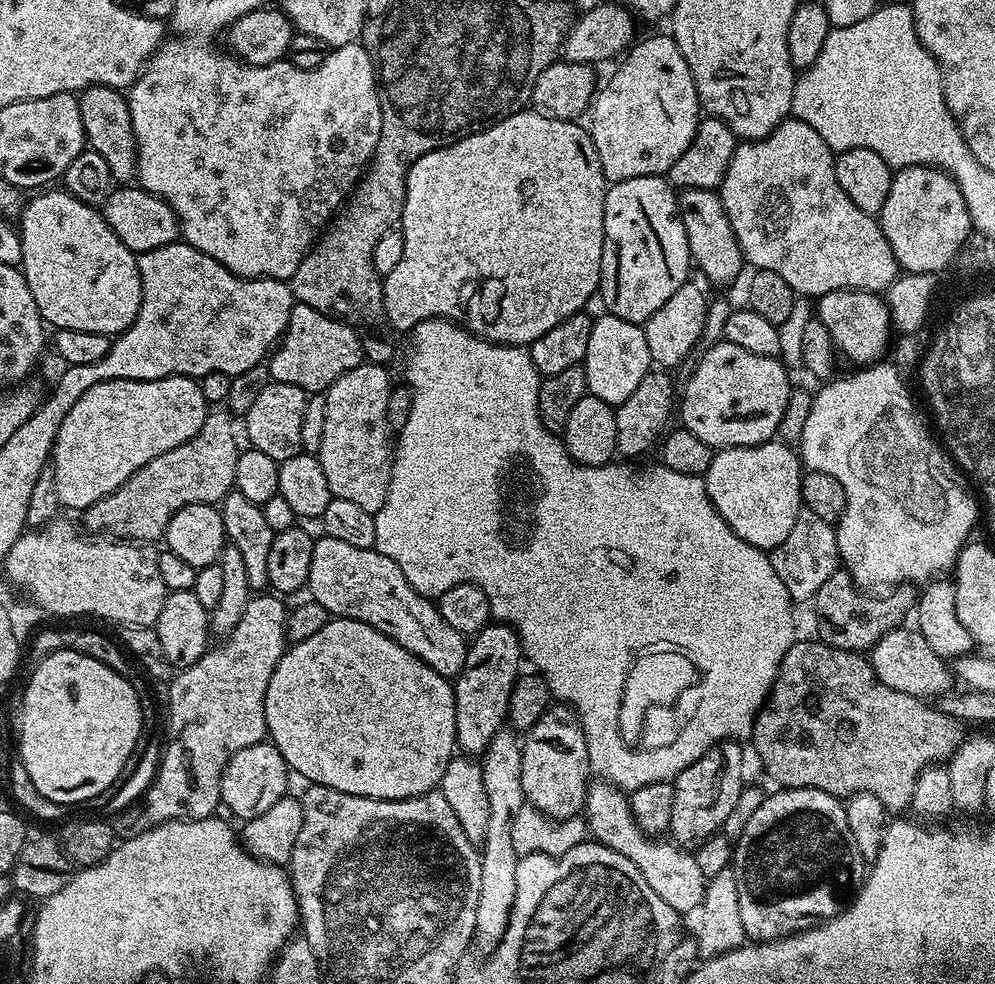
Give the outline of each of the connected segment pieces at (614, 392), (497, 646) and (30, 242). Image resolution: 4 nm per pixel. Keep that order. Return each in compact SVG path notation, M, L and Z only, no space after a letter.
M611 314L596 316L590 330L590 342L586 345L586 358L582 365L587 395L602 398L602 402L619 406L634 394L634 389L642 378L653 367L650 358L650 346L646 346L646 334L641 325L626 322L626 318L618 318Z
M489 622L471 637L467 651L464 668L454 678L456 746L464 754L483 754L486 746L490 746L490 738L494 738L509 719L511 694L522 672L522 649L520 638L511 626Z
M52 190L33 195L36 197L23 205L18 217L22 242L19 267L26 278L26 286L30 286L30 294L34 294L40 317L45 325L53 329L90 330L94 334L115 338L136 321L142 302L142 278L138 270L137 253L129 250L122 238L110 230L99 207L80 201L65 190L48 191Z

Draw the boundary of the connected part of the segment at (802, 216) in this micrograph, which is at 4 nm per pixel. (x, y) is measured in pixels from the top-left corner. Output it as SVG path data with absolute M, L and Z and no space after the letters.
M789 118L766 138L737 143L718 191L745 261L753 269L782 274L801 297L819 298L828 291L844 289L880 294L901 275L902 269L890 250L890 242L886 242L886 234L882 234L879 219L871 212L858 210L846 198L846 190L838 186L832 148L806 122Z

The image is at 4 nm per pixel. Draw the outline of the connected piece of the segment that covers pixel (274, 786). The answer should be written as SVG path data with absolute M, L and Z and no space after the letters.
M261 742L254 746L246 746L246 750L238 750L226 762L220 778L220 803L229 808L240 822L258 818L258 814L266 814L278 798L289 791L288 776L290 769L282 754L271 742Z

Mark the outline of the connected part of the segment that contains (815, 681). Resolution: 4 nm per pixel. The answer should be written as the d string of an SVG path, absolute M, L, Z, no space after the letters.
M800 638L793 642L790 650L786 650L786 654L778 666L776 681L772 684L768 698L760 708L752 727L750 745L752 744L753 750L756 751L761 766L768 771L769 778L780 788L813 788L837 798L857 796L860 792L865 792L874 794L874 798L878 798L878 802L882 802L882 806L889 813L900 814L903 813L900 812L903 808L907 809L911 805L916 779L922 774L924 768L951 760L966 735L965 725L961 721L946 714L940 707L932 705L931 708L928 704L931 703L919 696L911 696L902 690L890 690L890 686L886 686L886 682L882 682L878 678L878 674L874 674L872 661L867 655L835 649L834 646L821 643L816 638L811 638L811 640Z

